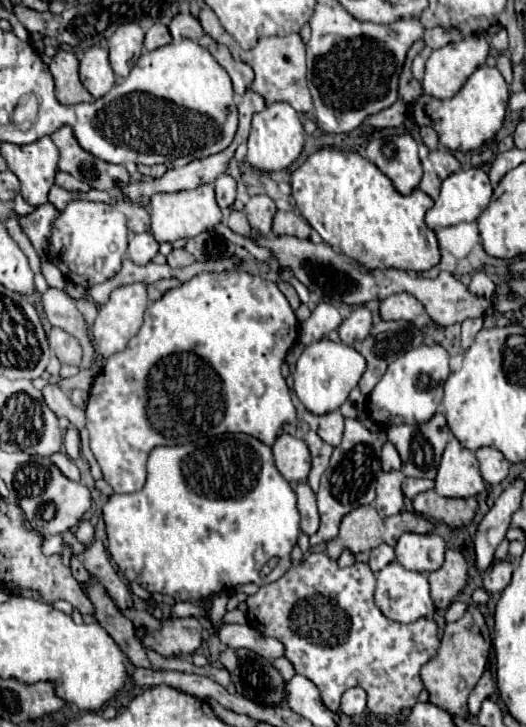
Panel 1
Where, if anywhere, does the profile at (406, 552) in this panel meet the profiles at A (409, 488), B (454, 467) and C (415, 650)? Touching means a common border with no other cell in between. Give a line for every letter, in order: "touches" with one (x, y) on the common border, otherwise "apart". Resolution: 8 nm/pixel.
A: apart
B: apart
C: apart

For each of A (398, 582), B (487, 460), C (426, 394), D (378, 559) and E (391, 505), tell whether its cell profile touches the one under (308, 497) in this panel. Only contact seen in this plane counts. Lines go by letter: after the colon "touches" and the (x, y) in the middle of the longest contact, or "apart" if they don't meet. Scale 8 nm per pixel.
A: apart
B: apart
C: apart
D: apart
E: apart

